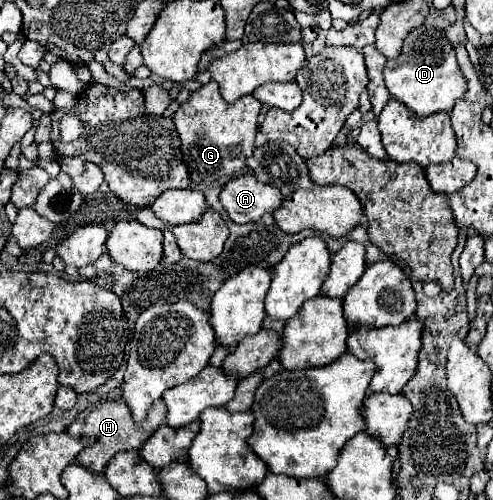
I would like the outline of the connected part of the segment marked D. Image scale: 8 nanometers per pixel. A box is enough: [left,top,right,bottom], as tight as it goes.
[383,25,465,117]

